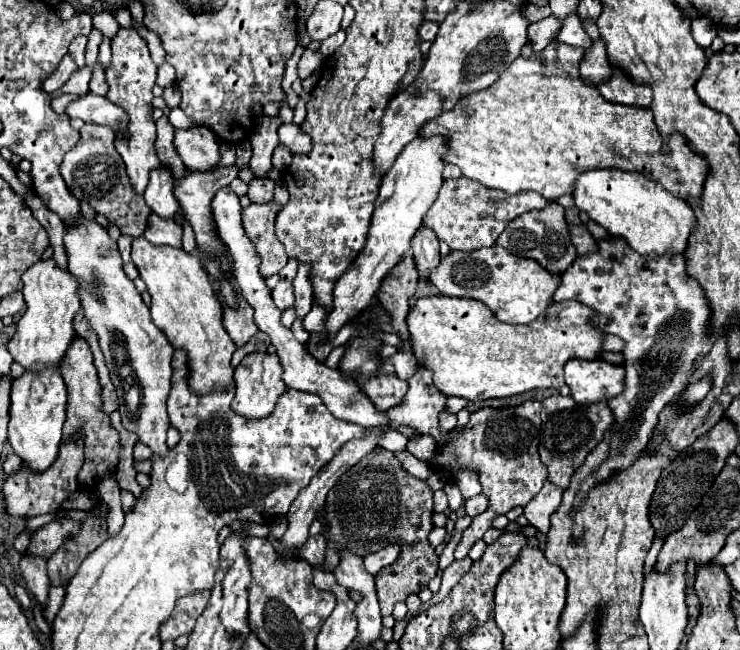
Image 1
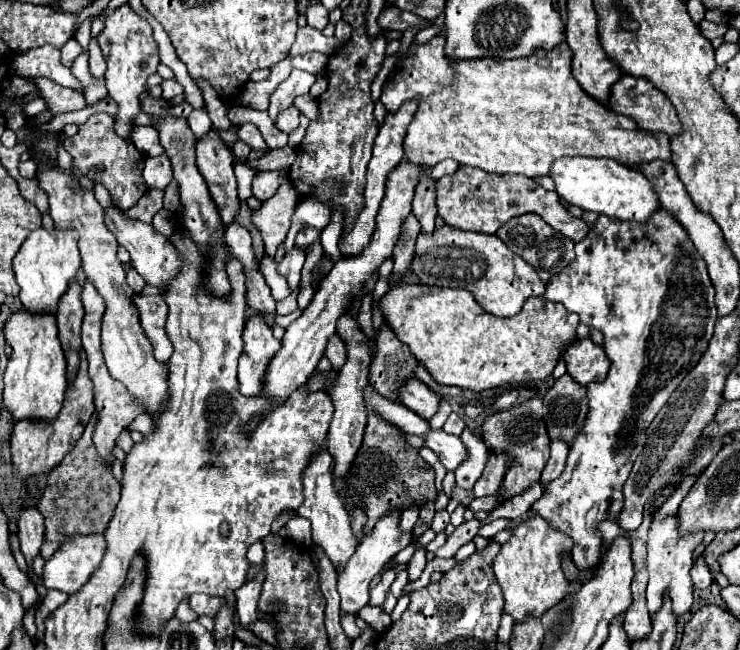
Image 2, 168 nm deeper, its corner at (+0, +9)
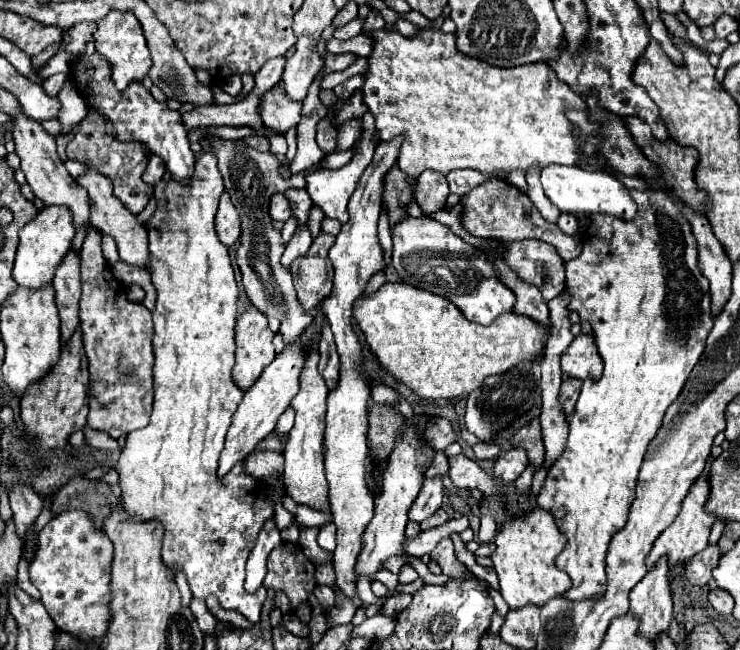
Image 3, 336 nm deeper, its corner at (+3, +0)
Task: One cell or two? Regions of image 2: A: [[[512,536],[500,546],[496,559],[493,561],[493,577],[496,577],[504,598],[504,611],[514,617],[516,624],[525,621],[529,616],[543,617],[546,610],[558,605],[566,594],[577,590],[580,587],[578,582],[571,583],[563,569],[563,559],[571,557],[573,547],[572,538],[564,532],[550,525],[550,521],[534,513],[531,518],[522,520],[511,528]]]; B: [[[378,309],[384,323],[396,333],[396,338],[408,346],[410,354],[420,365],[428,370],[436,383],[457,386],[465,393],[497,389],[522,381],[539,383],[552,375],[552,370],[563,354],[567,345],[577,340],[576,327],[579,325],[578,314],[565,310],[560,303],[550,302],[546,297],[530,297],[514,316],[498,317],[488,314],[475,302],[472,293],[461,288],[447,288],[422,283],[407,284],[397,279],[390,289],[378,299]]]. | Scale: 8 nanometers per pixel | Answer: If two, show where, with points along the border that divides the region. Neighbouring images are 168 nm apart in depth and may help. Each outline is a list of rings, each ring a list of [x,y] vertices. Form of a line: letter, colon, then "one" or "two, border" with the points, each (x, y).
A: one
B: one

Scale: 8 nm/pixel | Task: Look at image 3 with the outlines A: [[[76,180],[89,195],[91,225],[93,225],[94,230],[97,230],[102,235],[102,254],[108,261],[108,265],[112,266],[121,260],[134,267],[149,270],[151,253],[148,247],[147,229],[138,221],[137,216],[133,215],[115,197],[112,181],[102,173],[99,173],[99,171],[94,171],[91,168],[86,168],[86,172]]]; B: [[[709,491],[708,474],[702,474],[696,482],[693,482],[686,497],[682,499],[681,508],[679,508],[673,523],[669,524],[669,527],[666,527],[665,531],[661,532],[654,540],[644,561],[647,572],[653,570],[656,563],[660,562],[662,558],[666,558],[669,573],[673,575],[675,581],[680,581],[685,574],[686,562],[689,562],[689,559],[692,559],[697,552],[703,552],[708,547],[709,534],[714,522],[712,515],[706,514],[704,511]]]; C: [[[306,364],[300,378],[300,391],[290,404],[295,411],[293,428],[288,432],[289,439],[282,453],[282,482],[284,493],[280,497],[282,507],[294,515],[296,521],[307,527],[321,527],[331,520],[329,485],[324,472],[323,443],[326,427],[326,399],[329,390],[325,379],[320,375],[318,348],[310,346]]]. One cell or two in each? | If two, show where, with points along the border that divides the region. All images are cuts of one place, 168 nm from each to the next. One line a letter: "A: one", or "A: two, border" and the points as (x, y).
A: two, border (102, 236), (106, 234), (113, 239), (120, 259)
B: one
C: two, border (284, 492), (300, 504), (305, 504), (330, 515)

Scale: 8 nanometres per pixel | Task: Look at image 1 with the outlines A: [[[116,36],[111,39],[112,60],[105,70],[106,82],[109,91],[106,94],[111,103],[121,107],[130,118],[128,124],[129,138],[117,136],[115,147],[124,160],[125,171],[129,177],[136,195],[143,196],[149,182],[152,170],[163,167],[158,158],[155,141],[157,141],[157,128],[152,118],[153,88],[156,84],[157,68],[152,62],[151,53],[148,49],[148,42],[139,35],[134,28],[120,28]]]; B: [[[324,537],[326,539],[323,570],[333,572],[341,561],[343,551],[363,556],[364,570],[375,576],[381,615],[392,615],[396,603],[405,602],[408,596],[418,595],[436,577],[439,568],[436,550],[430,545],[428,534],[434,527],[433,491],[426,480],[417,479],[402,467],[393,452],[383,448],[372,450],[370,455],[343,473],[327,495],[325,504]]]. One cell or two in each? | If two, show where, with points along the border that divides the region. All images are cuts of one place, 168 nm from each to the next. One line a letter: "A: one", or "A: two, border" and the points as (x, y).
A: one
B: two, border (363, 556), (388, 545), (396, 545), (399, 548), (395, 559), (375, 576)

